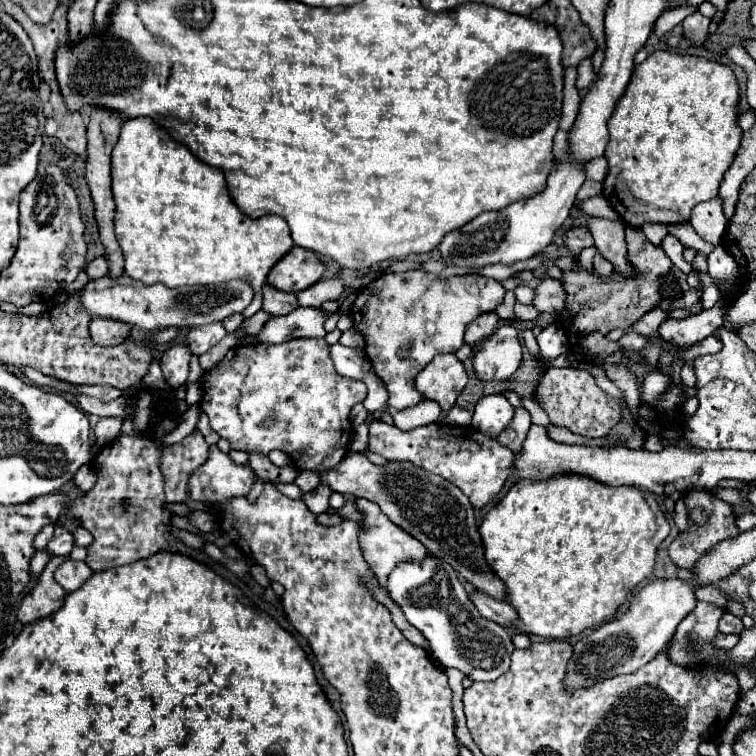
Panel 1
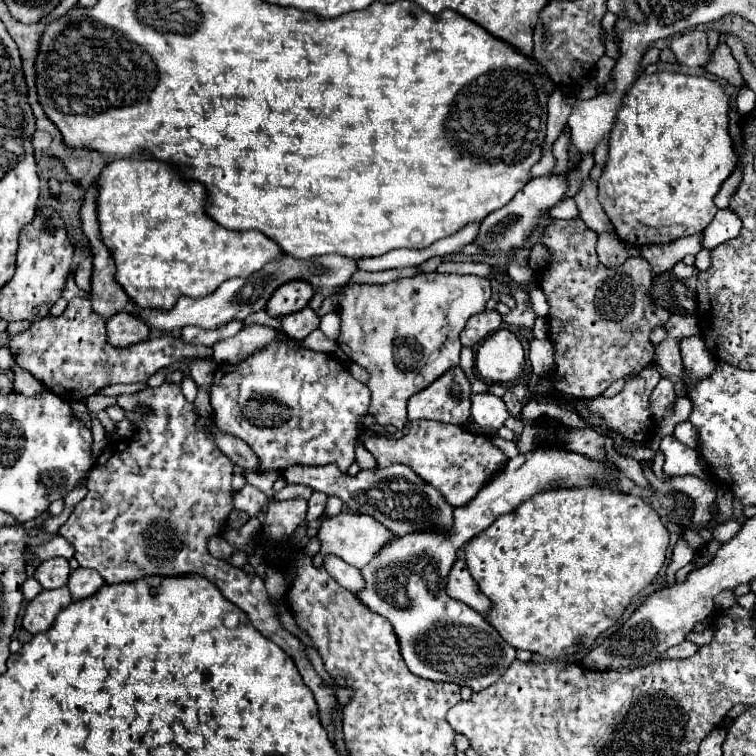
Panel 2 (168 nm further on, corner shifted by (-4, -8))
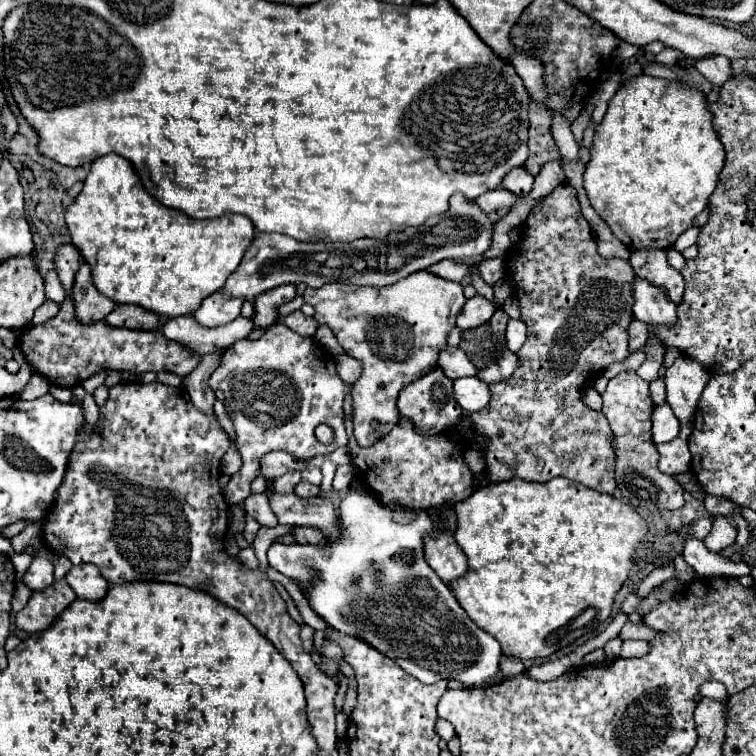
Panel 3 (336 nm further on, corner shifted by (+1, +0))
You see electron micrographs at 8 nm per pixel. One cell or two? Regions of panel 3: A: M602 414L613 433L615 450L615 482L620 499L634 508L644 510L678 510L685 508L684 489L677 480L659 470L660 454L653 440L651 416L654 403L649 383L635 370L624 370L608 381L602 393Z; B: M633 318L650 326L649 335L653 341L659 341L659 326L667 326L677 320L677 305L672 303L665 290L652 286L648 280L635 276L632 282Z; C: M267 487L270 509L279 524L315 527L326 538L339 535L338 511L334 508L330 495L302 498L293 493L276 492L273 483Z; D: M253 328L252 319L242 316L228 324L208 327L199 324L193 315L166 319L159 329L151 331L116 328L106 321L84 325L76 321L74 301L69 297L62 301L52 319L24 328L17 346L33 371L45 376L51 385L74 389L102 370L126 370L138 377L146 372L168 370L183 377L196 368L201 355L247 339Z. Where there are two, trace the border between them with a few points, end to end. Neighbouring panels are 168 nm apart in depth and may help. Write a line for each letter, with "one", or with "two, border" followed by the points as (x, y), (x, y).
A: one
B: one
C: one
D: two, border (161, 328), (161, 332), (168, 340), (181, 345), (189, 353), (200, 355)

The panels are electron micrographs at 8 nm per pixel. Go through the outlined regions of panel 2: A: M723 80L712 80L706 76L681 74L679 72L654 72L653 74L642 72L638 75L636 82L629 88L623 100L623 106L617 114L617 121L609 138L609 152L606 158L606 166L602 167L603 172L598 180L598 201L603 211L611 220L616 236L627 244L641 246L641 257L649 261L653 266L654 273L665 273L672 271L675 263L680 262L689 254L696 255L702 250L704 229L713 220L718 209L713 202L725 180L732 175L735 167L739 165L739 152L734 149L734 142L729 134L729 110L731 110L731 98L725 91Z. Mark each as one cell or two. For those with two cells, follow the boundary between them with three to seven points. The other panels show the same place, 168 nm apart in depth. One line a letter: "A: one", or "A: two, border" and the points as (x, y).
A: two, border (703, 231), (698, 230), (695, 233), (678, 237), (667, 243), (645, 244), (641, 246)

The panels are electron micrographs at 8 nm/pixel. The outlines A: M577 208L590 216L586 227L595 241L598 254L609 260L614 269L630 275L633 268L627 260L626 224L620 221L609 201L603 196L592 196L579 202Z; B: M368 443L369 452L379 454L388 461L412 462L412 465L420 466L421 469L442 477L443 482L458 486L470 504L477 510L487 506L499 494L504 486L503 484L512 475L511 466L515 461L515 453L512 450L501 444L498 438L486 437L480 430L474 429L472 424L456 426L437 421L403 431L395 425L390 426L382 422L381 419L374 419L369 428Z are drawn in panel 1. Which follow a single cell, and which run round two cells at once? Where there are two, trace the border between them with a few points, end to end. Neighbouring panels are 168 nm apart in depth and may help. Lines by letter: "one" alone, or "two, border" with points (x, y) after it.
A: two, border (590, 217), (594, 215), (614, 218), (619, 221)
B: one

